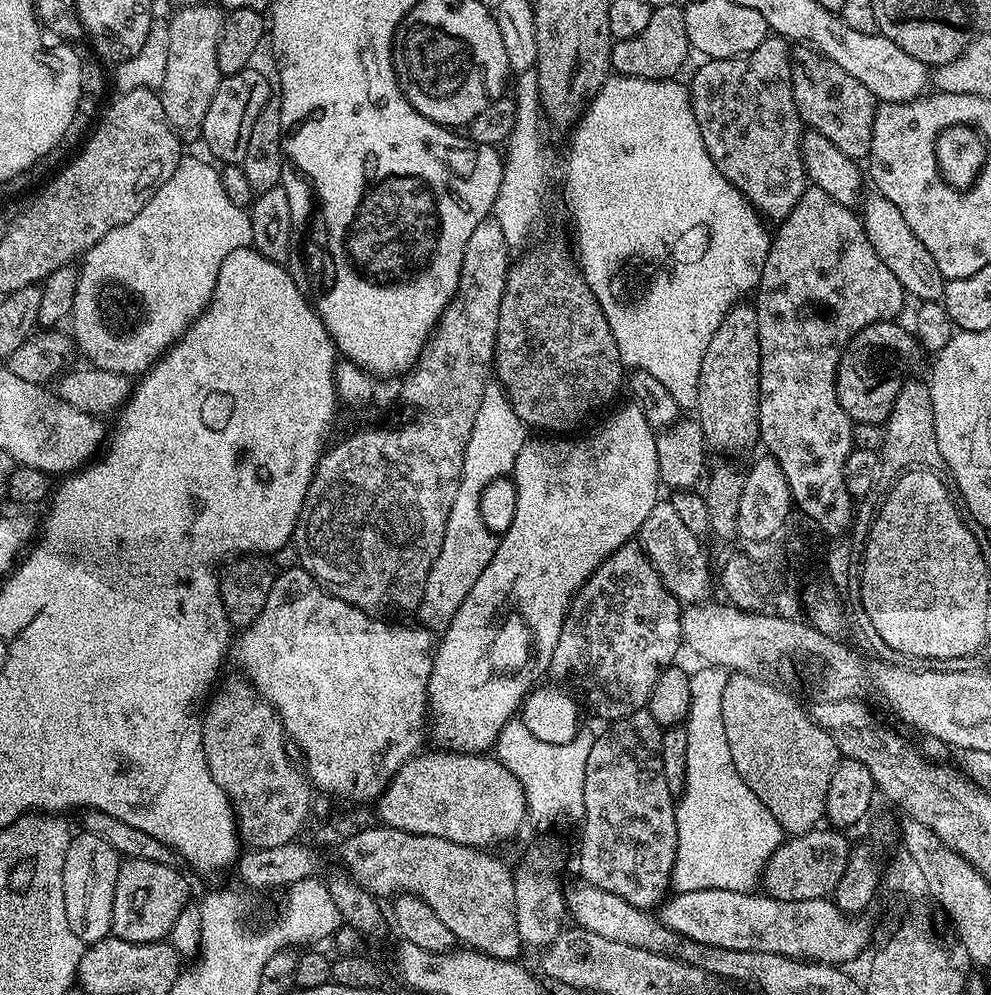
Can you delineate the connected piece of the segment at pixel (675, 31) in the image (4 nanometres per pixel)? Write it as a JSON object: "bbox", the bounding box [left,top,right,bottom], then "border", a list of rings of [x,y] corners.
{"bbox":[612,2,690,80],"border":[[[673,2],[670,6],[653,7],[650,23],[634,34],[634,38],[615,41],[612,45],[612,72],[618,76],[637,76],[643,80],[667,80],[677,75],[690,53],[684,8]]]}

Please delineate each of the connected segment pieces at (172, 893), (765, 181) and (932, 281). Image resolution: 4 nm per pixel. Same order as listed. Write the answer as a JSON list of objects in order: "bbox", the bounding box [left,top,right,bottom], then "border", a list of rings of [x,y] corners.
[{"bbox":[111,860,190,944],"border":[[[124,860],[114,886],[111,935],[135,944],[158,944],[168,940],[178,914],[190,903],[188,880],[172,864]]]},{"bbox":[688,34,810,221],"border":[[[769,34],[759,46],[746,54],[721,60],[708,58],[703,63],[693,74],[688,93],[692,99],[694,122],[698,122],[706,154],[710,154],[722,178],[730,181],[765,221],[785,220],[790,210],[798,206],[798,198],[802,198],[810,184],[800,149],[802,121],[794,102],[792,48],[789,41],[782,36]]]},{"bbox":[862,190,946,302],"border":[[[875,190],[869,192],[869,196],[867,193],[862,200],[862,223],[866,238],[870,238],[870,246],[874,246],[874,254],[878,254],[882,262],[886,262],[887,268],[894,273],[894,278],[898,278],[909,297],[917,296],[915,299],[920,302],[943,301],[946,281],[938,266],[934,266],[930,250],[926,250],[926,246],[922,246],[918,238],[914,238],[914,230],[906,226],[906,218],[902,218],[898,206],[894,206],[890,198],[880,195]]]}]

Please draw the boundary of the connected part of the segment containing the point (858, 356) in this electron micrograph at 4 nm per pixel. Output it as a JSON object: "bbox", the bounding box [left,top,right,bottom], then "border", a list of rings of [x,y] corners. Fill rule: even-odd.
{"bbox":[836,320,922,425],"border":[[[883,320],[854,334],[836,367],[836,393],[842,410],[857,424],[883,425],[906,383],[904,375],[919,362],[920,356],[922,349],[915,335],[900,322]]]}

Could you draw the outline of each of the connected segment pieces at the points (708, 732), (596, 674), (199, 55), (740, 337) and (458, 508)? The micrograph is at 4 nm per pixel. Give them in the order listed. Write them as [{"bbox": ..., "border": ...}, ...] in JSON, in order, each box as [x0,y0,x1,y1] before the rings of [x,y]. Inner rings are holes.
[{"bbox":[671,666,786,890],"border":[[[700,666],[690,675],[686,778],[684,791],[676,800],[678,846],[671,883],[676,890],[755,889],[761,883],[766,862],[786,839],[785,830],[778,826],[774,814],[762,806],[758,794],[734,770],[722,722],[722,690],[729,675],[728,669],[711,666]]]},{"bbox":[548,543,682,722],"border":[[[639,543],[623,544],[596,567],[572,597],[572,605],[562,622],[562,634],[558,634],[558,646],[554,646],[554,654],[548,663],[548,672],[556,679],[553,681],[567,686],[573,693],[580,692],[579,699],[584,699],[589,710],[601,716],[604,722],[621,720],[647,709],[658,678],[677,663],[680,648],[682,652],[681,611],[681,601],[662,582]]]},{"bbox":[158,2,225,137],"border":[[[197,2],[194,6],[176,8],[172,20],[167,21],[170,34],[170,54],[166,57],[166,78],[162,78],[162,86],[158,89],[162,110],[166,110],[166,118],[172,129],[181,137],[201,135],[200,127],[206,118],[206,110],[214,99],[214,90],[220,85],[218,70],[218,38],[224,25],[225,13],[217,8],[215,3]]]},{"bbox":[694,302,760,458],"border":[[[737,302],[718,322],[714,338],[704,345],[704,353],[699,360],[698,394],[694,405],[695,419],[699,420],[704,435],[704,443],[724,456],[736,458],[739,452],[748,452],[757,447],[760,439],[760,343],[758,342],[758,314],[751,303]]]},{"bbox":[418,383,525,625],"border":[[[489,383],[466,446],[458,498],[454,498],[454,506],[450,506],[450,518],[446,518],[446,534],[442,538],[440,553],[426,578],[426,590],[418,609],[421,625],[447,625],[454,618],[458,606],[466,602],[466,594],[470,594],[474,582],[478,582],[482,570],[490,566],[496,553],[498,536],[491,532],[482,518],[480,496],[495,480],[507,477],[515,469],[518,450],[522,450],[525,439],[525,425],[520,423],[518,414],[514,414],[504,389],[499,383]]]}]

